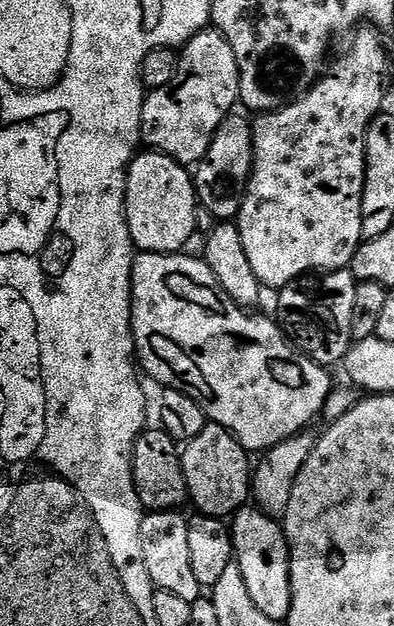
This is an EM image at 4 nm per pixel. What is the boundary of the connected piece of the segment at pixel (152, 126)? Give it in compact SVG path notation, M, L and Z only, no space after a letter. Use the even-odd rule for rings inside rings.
M215 29L200 31L180 48L175 77L171 77L163 89L146 94L141 107L140 138L143 143L145 139L146 148L162 151L179 164L196 165L207 153L219 125L238 106L240 98L239 65L231 45L227 45Z

